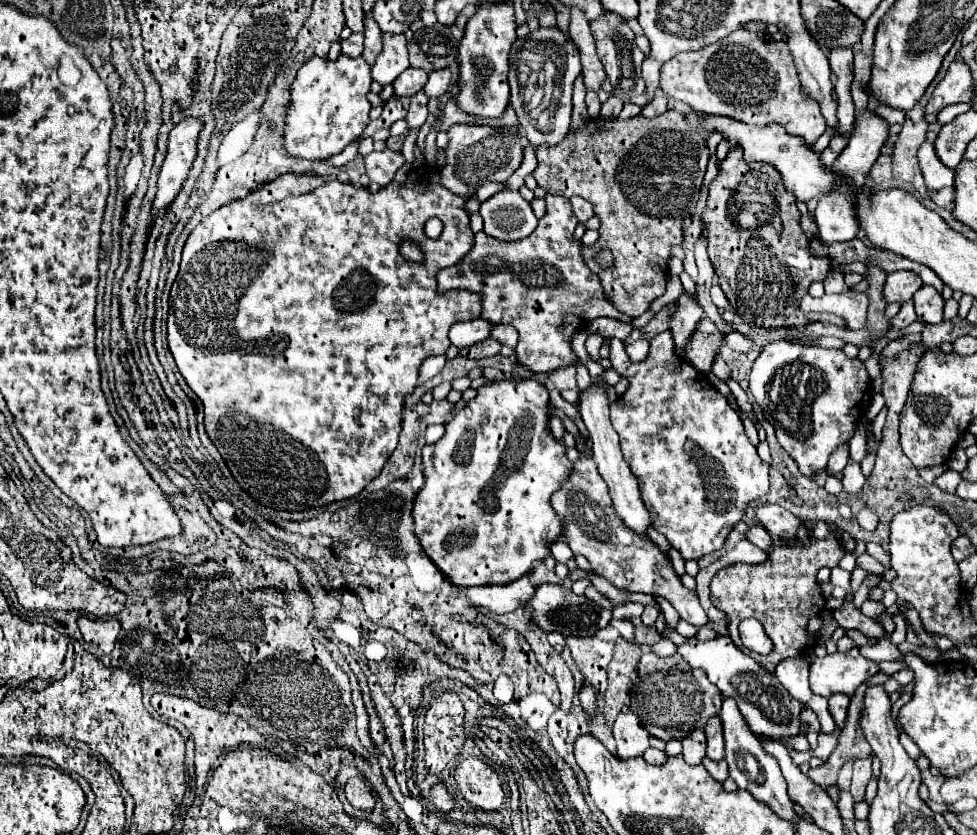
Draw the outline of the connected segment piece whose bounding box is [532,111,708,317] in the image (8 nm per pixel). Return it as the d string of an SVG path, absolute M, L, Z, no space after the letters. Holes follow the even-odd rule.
M666 111L654 119L642 119L640 115L624 121L624 119L610 119L610 123L602 117L598 119L588 119L584 127L580 129L570 129L566 139L558 145L540 145L536 149L536 159L538 159L538 167L534 169L534 179L538 181L538 187L542 187L546 193L550 195L562 195L566 199L574 197L574 195L580 195L584 197L586 201L590 201L594 205L594 215L600 219L600 239L594 243L594 245L582 245L582 259L584 263L590 267L590 271L594 271L598 277L600 277L600 283L604 287L604 293L606 297L612 301L612 305L620 311L620 313L626 313L630 317L640 317L648 307L650 303L656 299L656 297L662 297L666 293L666 281L668 281L668 261L672 257L672 247L674 245L682 245L684 241L684 231L682 231L682 221L684 217L690 217L694 211L696 211L696 203L698 203L698 197L700 197L700 185L702 185L702 179L704 179L704 173L706 173L706 163L708 163L708 147L706 147L706 141L694 131L690 129L688 121L684 115L676 113L676 111ZM600 249L610 249L612 255L614 255L614 267L604 271L598 267L598 263L594 261L594 255L600 251Z

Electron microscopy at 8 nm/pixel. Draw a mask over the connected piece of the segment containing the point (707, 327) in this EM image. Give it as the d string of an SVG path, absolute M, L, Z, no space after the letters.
M702 319L698 323L698 331L694 333L694 339L690 339L690 351L686 353L686 361L698 367L704 375L712 373L714 359L724 343L726 333L720 331L710 319Z

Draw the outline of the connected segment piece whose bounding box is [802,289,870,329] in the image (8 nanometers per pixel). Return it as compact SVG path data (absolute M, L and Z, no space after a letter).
M848 289L838 295L824 295L822 299L812 299L806 295L802 299L802 311L828 311L846 321L848 329L864 329L868 319L868 295Z

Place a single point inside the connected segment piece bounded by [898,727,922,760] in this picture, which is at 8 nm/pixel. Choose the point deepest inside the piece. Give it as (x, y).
(908, 744)

